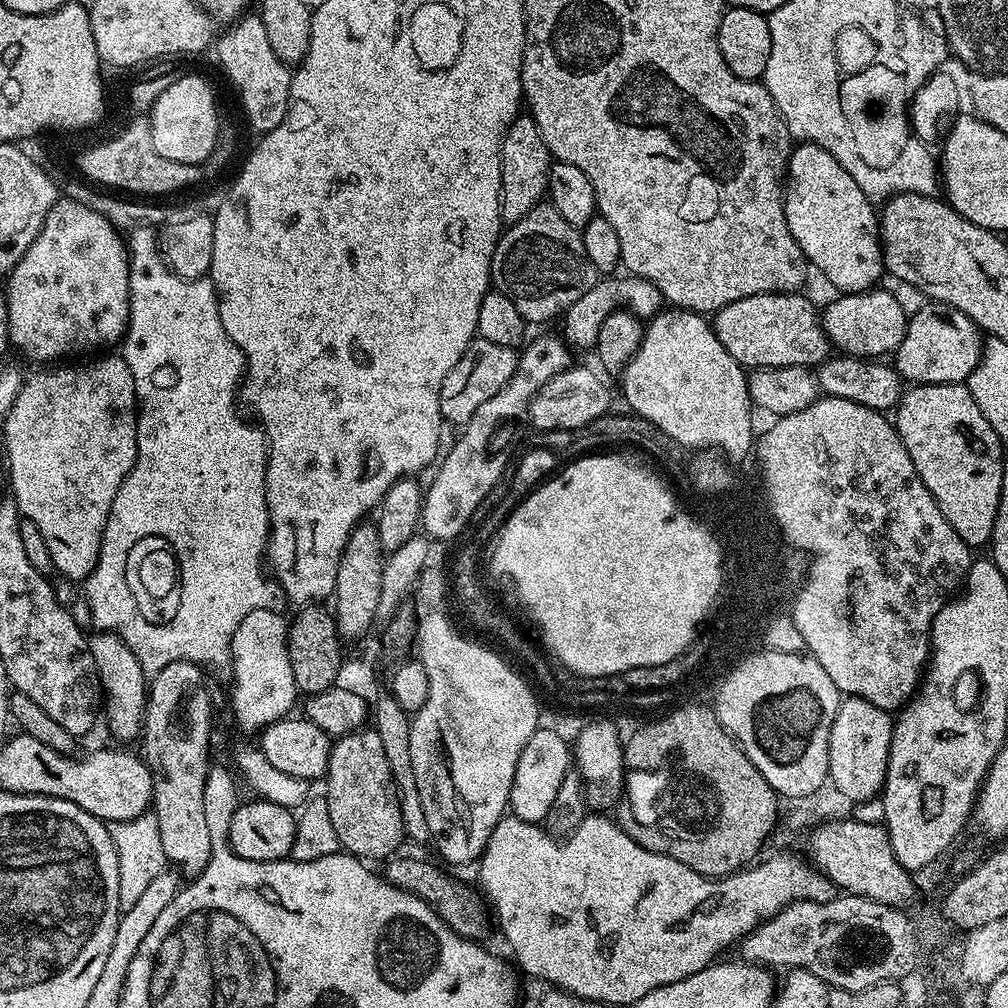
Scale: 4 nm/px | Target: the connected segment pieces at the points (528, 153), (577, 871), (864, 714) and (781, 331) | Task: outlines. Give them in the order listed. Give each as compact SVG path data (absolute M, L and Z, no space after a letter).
M521 114L513 120L512 125L504 131L504 141L500 147L500 218L511 222L520 220L532 208L545 199L548 191L548 171L551 170L554 158L548 153L546 142L542 142L542 134L538 134L538 126L531 114Z
M508 814L503 820L496 823L496 829L490 834L488 845L484 847L484 852L478 861L481 884L479 887L494 913L495 923L497 920L501 930L504 931L504 940L508 943L509 950L512 951L511 959L515 961L518 968L518 963L520 963L519 971L521 973L524 971L526 975L533 976L536 980L545 980L545 985L564 989L565 992L572 993L584 1000L595 1001L600 1006L605 1006L605 1004L626 1006L630 1002L638 1002L638 998L646 998L646 994L650 994L650 990L670 986L674 982L682 982L686 978L690 978L690 974L698 974L698 970L707 968L719 957L716 955L726 951L731 944L732 947L739 945L740 941L751 934L758 925L769 920L774 914L778 914L788 904L797 900L809 899L809 896L811 899L821 900L826 894L828 877L823 872L816 870L809 878L811 867L807 859L804 861L799 860L796 856L772 856L769 860L761 859L759 862L753 863L747 870L734 872L731 876L719 878L703 876L690 870L690 866L686 866L674 858L646 850L638 842L631 840L615 819L607 820L608 818L604 814L585 815L583 822L569 836L563 837L562 842L557 842L544 831L540 824L531 824Z
M862 698L841 699L828 739L828 775L851 802L874 800L883 793L893 723L893 717L885 709Z
M767 292L742 298L722 306L710 323L718 342L726 346L726 354L745 369L803 368L815 366L828 359L830 345L824 333L821 313L804 297L795 292Z

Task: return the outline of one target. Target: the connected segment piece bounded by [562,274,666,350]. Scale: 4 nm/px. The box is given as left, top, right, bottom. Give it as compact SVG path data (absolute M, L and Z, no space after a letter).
M624 274L621 277L621 280L612 280L616 278L597 279L596 284L590 286L590 290L586 290L586 294L582 294L582 298L578 298L578 302L574 302L574 306L570 306L564 313L562 336L573 349L595 349L598 330L602 326L602 322L606 322L606 318L610 318L612 312L621 310L633 312L635 316L647 322L653 316L657 316L665 307L664 295L660 293L658 286L654 286L654 282L646 282L631 274Z

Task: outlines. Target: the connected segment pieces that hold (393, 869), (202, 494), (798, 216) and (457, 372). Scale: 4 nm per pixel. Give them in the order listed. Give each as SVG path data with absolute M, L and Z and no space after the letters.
M397 855L383 865L382 875L385 880L389 880L402 890L421 896L452 929L462 936L475 937L477 935L475 932L482 931L487 926L488 920L490 924L489 909L486 907L481 893L475 887L472 889L470 885L463 884L462 881L455 880L452 876L447 876L442 869L428 860L415 860L412 856L404 855Z
M155 227L137 228L130 236L130 267L132 270L132 286L128 289L128 301L130 302L130 314L128 315L128 331L124 333L122 341L122 355L126 366L130 366L130 374L134 378L134 390L136 391L136 399L138 401L138 411L136 414L136 461L130 470L130 474L122 482L122 486L118 490L118 494L114 494L114 506L110 506L110 514L108 521L104 527L102 534L102 546L98 554L98 562L94 566L94 570L88 575L87 580L83 581L82 588L88 595L88 608L92 611L92 620L97 629L102 632L114 632L124 640L126 646L133 651L137 656L138 662L141 664L141 669L144 671L145 677L151 678L158 674L158 670L162 670L166 666L170 666L170 662L178 662L185 660L191 664L199 664L201 669L209 670L208 668L224 668L229 667L232 658L232 639L234 638L234 630L238 630L238 626L242 622L242 618L246 618L246 614L250 614L259 608L271 608L273 610L283 609L283 604L286 604L286 597L283 588L276 583L271 575L266 574L266 553L268 550L268 534L272 527L270 518L268 517L268 503L266 502L266 490L264 483L266 482L266 470L268 469L268 441L264 434L264 429L259 426L247 428L244 425L244 420L240 417L240 412L236 409L236 400L238 404L238 389L241 387L244 379L244 370L246 361L244 351L237 346L233 340L226 334L226 326L222 326L222 318L220 317L220 302L216 299L216 288L213 286L211 279L201 278L195 280L186 280L181 276L177 276L166 263L165 257L162 255L161 249L158 247L158 232Z
M797 143L788 157L784 213L804 259L840 288L836 290L844 294L867 292L880 275L885 275L880 222L873 201L858 190L858 182L838 166L836 159L817 144Z
M479 338L473 339L462 354L462 358L458 358L454 370L450 370L450 374L446 374L442 382L440 387L441 417L447 423L463 426L474 414L474 410L482 406L482 402L494 398L494 394L498 394L498 390L502 390L502 386L510 382L516 369L517 359L517 349L497 346L495 342L486 342Z

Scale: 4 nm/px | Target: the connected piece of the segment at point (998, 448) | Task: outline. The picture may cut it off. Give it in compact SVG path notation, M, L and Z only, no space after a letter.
M967 383L909 387L894 409L894 423L914 470L918 470L918 478L938 502L942 518L954 526L954 534L973 550L979 549L979 544L987 545L1002 494L1005 445L994 434L994 426L986 422L982 410L978 410Z

